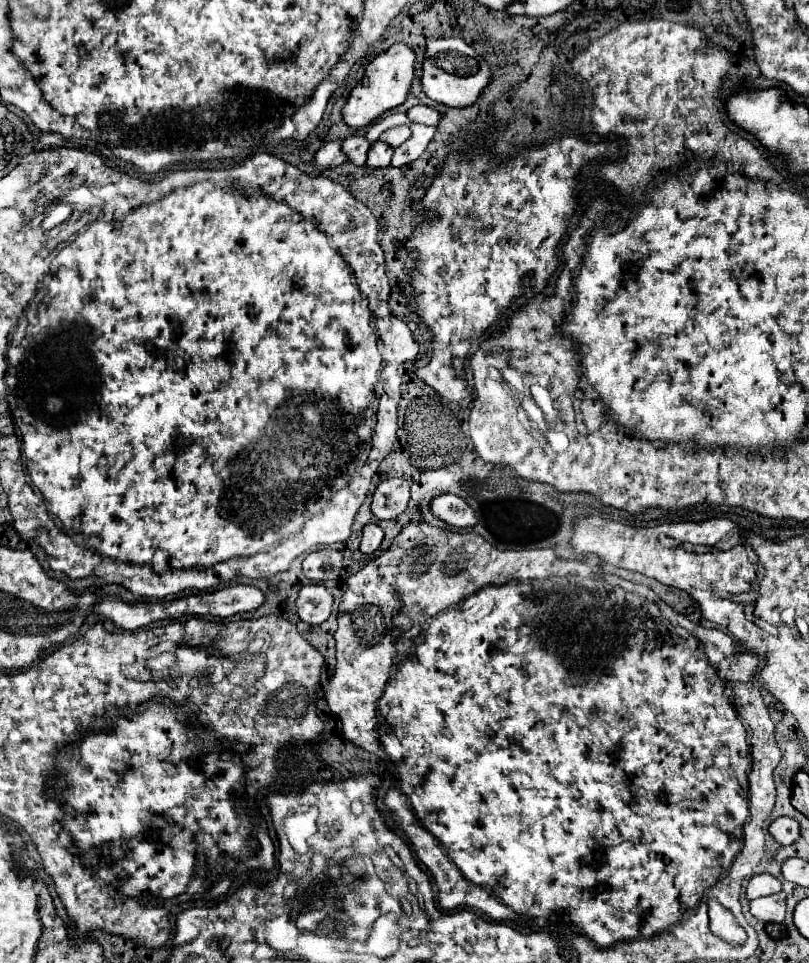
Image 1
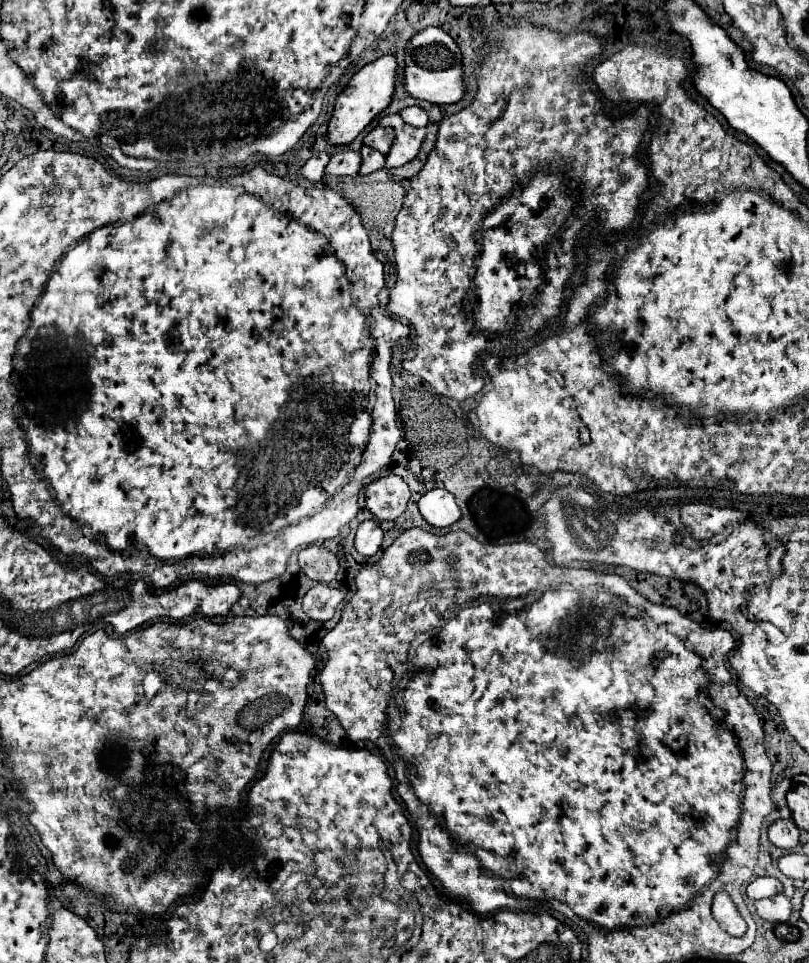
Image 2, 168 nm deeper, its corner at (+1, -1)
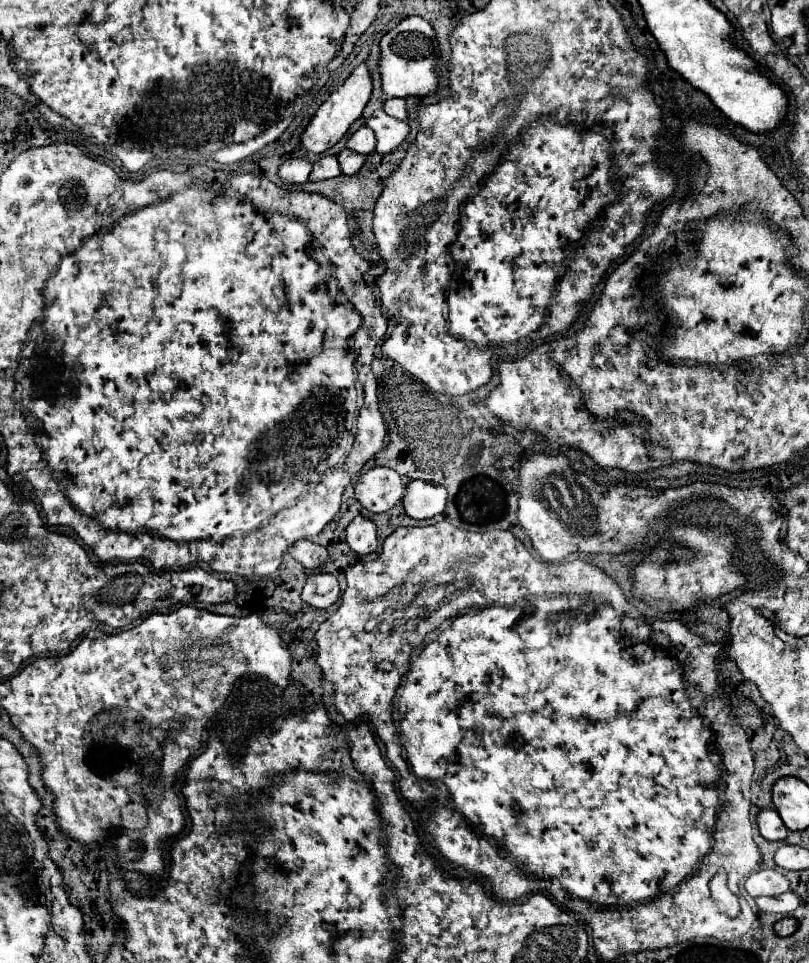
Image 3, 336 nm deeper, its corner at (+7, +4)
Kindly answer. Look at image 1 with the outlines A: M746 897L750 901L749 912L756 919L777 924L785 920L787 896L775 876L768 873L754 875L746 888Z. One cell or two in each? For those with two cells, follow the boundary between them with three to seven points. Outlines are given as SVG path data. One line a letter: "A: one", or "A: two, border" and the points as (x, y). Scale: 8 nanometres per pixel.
A: two, border (781, 890), (772, 894), (758, 896), (750, 901)

